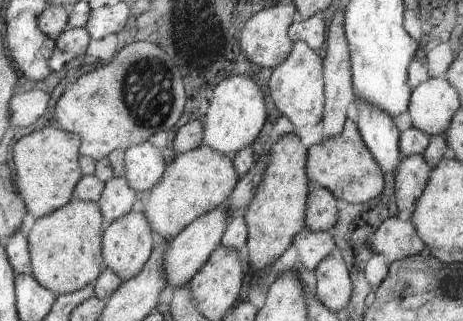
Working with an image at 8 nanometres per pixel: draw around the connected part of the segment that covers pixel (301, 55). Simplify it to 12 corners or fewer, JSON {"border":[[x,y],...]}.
{"border":[[305,41],[271,71],[269,95],[295,129],[325,113],[321,59]]}

